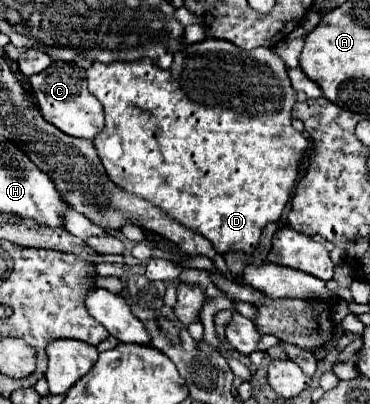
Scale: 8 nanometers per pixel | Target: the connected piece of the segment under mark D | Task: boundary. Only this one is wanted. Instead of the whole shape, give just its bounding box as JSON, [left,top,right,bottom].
[86,40,308,254]

